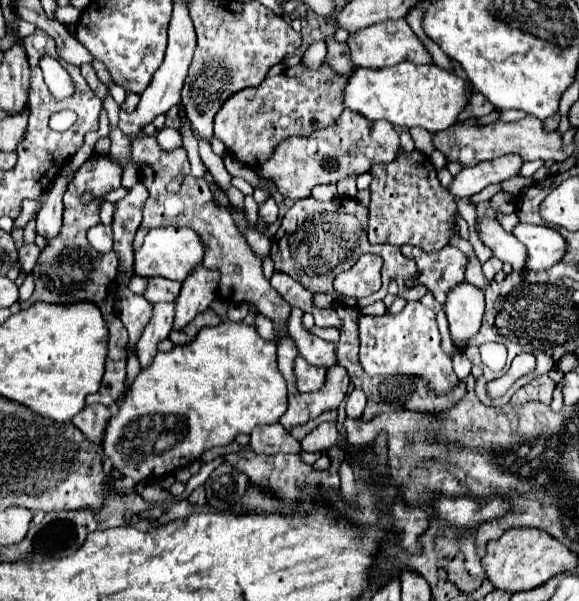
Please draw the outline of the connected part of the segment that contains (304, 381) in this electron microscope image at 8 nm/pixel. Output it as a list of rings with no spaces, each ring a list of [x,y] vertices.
[[[301,356],[295,358],[293,362],[293,372],[297,378],[297,392],[315,392],[323,386],[325,382],[325,368],[313,368],[309,366]]]

